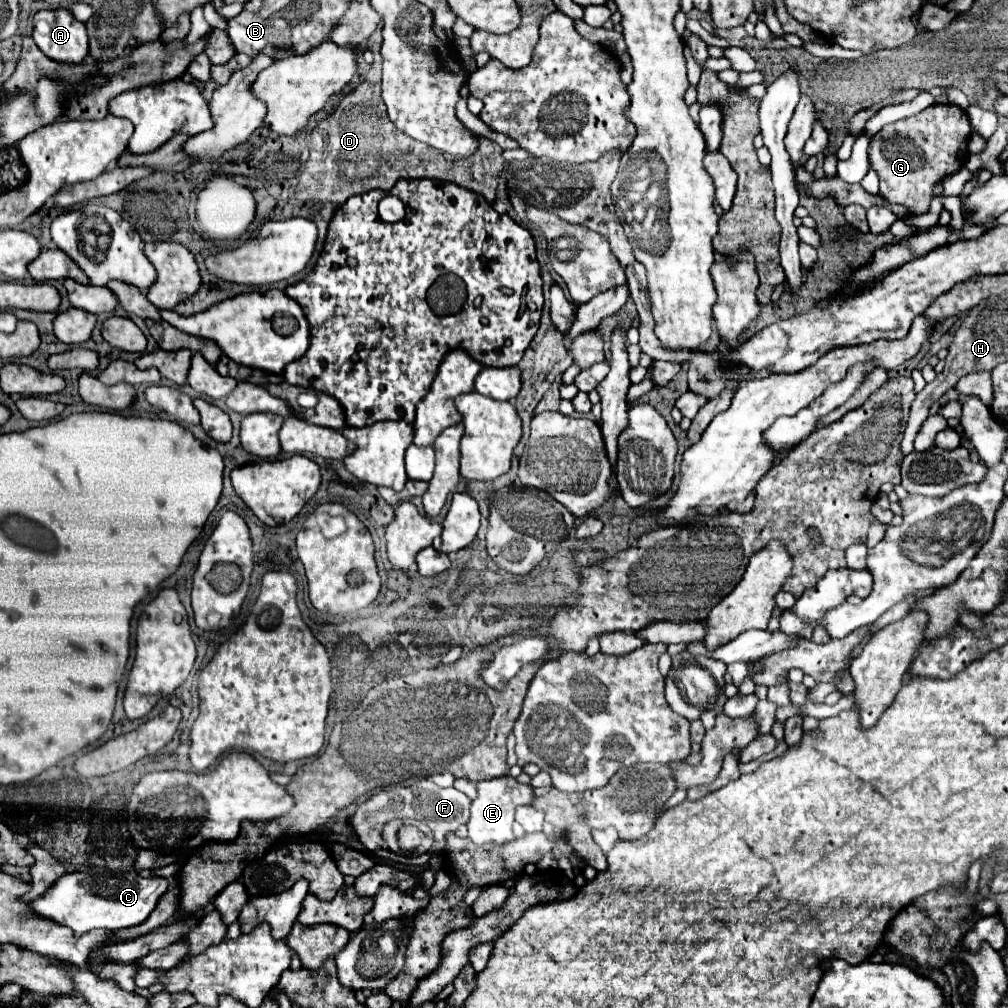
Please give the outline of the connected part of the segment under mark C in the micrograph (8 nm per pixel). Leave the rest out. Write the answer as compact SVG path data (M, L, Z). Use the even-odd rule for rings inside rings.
M76 872L62 876L42 898L32 902L32 910L40 916L52 918L58 924L72 928L76 934L84 934L94 928L122 930L138 926L156 908L160 896L168 890L166 878L142 878L134 874L110 874L110 876L80 876ZM94 886L98 892L94 892ZM90 900L94 900L90 904Z

